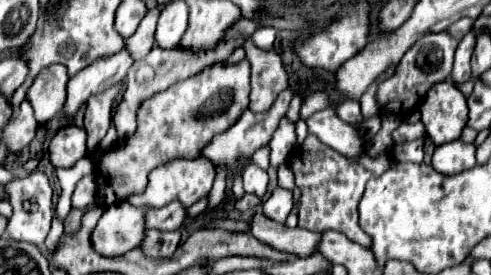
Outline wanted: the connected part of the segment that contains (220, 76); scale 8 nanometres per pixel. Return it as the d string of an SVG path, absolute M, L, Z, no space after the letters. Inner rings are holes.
M244 59L234 65L214 63L204 67L200 73L146 99L138 109L136 133L118 141L116 147L98 159L98 199L94 205L114 205L132 193L142 193L148 185L148 173L154 167L180 157L196 157L214 135L232 127L232 123L248 109L248 93L250 63Z

